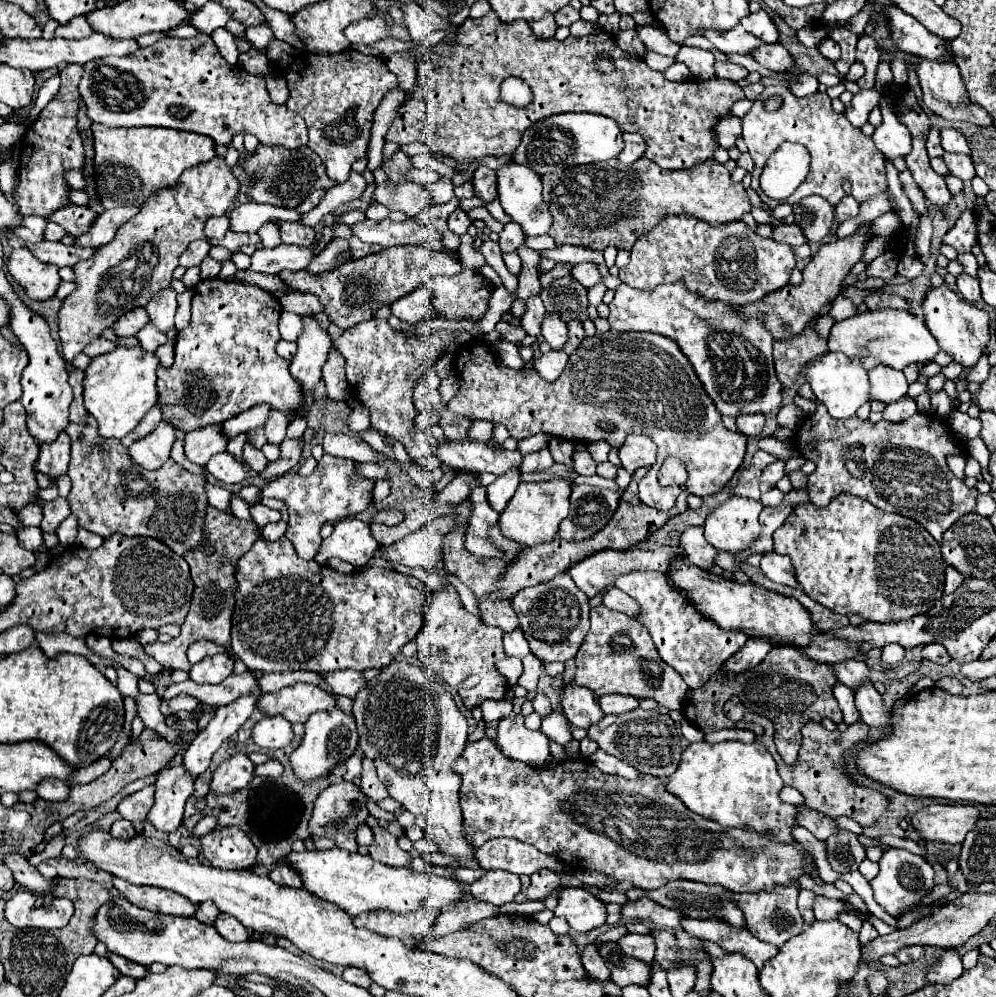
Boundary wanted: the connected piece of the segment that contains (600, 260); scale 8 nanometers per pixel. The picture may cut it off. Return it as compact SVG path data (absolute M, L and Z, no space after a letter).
M558 246L552 250L542 250L540 252L542 258L554 260L554 262L568 262L568 264L580 264L580 262L592 262L596 264L598 272L602 278L609 275L609 269L604 264L604 256L602 252L594 252L590 248L582 248L582 246Z

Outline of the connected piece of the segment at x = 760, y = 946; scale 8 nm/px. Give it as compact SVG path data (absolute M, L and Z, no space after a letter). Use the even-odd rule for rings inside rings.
M682 916L682 928L690 932L692 936L700 936L710 942L716 942L728 952L738 952L746 956L748 960L756 964L756 968L760 968L764 962L768 962L778 952L776 946L756 940L746 928L734 928L718 918L698 920L690 916Z

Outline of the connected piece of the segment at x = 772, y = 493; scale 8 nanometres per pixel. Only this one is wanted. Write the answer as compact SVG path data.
M772 488L764 494L760 494L760 502L766 504L766 506L778 506L782 502L782 498L784 498L784 494L778 488Z

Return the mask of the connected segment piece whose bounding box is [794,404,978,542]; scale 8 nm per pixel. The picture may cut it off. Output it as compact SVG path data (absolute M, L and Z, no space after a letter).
M818 404L816 414L804 420L804 424L798 428L794 436L794 446L800 454L804 454L816 464L816 470L808 476L806 486L810 502L816 506L830 504L830 500L838 494L852 494L868 500L884 512L896 512L916 520L934 536L936 542L942 540L942 534L960 516L974 512L976 508L978 492L974 488L968 488L960 478L956 478L946 464L948 454L960 454L960 444L954 440L952 430L934 414L914 414L900 424L888 424L886 420L872 424L870 420L860 420L858 416L852 416L848 420L832 420L824 404Z

